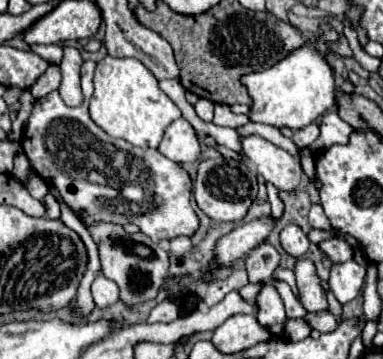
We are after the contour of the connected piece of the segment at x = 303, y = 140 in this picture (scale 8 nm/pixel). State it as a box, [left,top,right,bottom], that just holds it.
[292,122,320,148]

